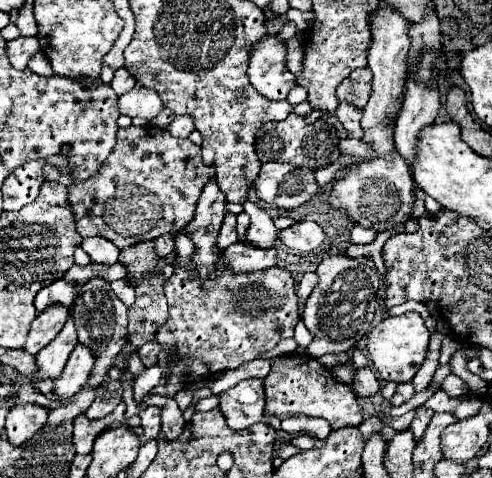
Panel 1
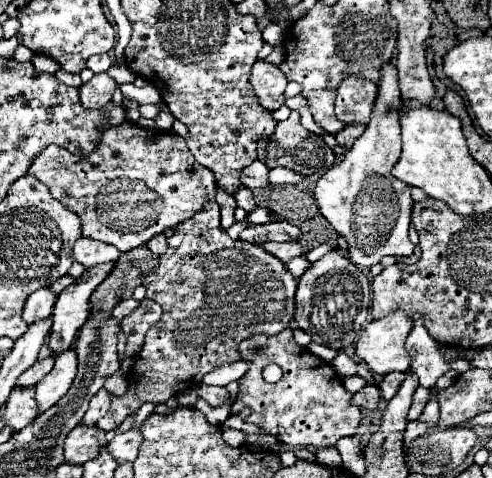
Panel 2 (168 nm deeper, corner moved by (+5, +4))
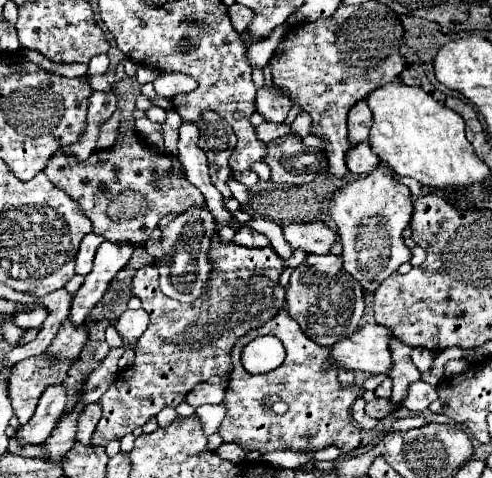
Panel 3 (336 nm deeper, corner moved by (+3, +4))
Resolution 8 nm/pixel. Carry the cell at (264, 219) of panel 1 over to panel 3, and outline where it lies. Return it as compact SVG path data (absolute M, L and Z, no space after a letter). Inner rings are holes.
M230 178L230 180L228 180L228 186L230 186L232 196L234 196L234 198L236 198L240 204L248 202L248 188L246 188L244 184L240 184L240 182L236 182L234 178Z

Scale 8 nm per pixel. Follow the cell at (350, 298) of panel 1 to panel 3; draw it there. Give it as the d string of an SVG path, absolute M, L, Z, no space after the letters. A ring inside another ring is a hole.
M310 254L290 276L286 288L288 314L300 324L308 338L316 340L320 346L332 346L340 338L350 336L364 314L364 292L360 284L342 270L340 256Z

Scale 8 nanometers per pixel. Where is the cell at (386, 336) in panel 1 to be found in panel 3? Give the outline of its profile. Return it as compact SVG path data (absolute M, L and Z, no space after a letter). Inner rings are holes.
M366 324L352 336L342 338L330 350L326 368L360 370L368 374L388 374L392 366L390 356L390 330L380 324Z

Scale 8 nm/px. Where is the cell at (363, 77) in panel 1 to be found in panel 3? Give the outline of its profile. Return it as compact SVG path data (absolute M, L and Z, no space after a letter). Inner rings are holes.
M360 100L348 114L348 142L350 142L350 146L366 142L370 126L372 126L372 112L370 112L366 100Z

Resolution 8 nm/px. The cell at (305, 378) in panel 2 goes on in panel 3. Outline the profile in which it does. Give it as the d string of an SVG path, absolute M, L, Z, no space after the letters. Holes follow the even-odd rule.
M280 310L272 322L260 326L260 330L252 330L236 342L232 348L232 378L226 388L224 408L226 418L218 428L218 434L224 442L234 442L242 450L258 450L260 454L274 450L298 450L298 452L318 452L328 446L336 446L340 454L350 454L360 446L360 428L352 420L352 404L360 396L358 386L342 388L338 382L336 370L326 370L324 364L328 360L330 348L324 348L310 338L306 338L296 324L296 320L288 318L286 310ZM272 334L280 338L286 348L286 360L280 368L252 376L244 370L240 362L242 348L250 342L250 338Z

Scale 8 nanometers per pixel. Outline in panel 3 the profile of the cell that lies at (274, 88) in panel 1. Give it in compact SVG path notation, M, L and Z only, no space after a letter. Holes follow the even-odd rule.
M262 86L256 92L256 112L266 120L266 122L278 122L282 124L292 108L292 102L278 90L268 90Z

